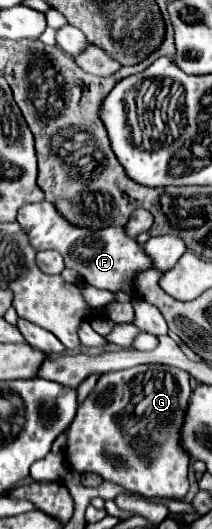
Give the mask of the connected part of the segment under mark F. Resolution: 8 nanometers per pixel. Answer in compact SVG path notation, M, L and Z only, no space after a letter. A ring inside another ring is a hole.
M51 201L25 205L17 215L17 223L21 225L23 233L29 237L29 243L35 251L41 249L59 251L63 255L65 267L77 271L87 285L93 285L97 289L107 289L107 291L123 289L127 295L133 295L135 275L151 267L151 261L145 255L143 247L135 239L131 239L123 227L111 225L103 229L91 229L91 227L73 225L59 213L55 203Z

